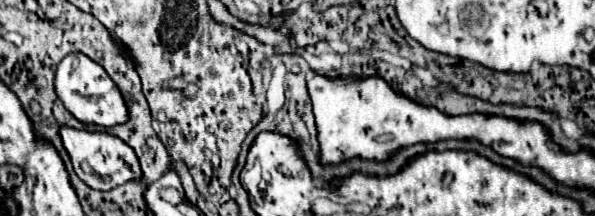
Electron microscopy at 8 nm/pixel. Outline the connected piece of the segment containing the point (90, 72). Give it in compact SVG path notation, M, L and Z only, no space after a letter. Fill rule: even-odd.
M84 54L78 56L66 56L56 70L56 94L64 102L66 110L76 116L84 124L98 124L98 126L114 126L128 120L128 108L124 104L124 98L120 96L118 86L112 82L112 78L106 74L106 70L90 60Z

